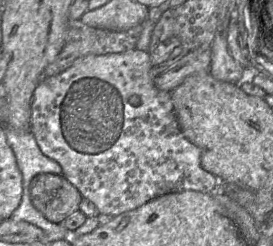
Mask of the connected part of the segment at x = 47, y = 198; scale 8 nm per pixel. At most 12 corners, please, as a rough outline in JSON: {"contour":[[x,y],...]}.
{"contour":[[39,174],[30,198],[60,224],[83,199],[64,176]]}

